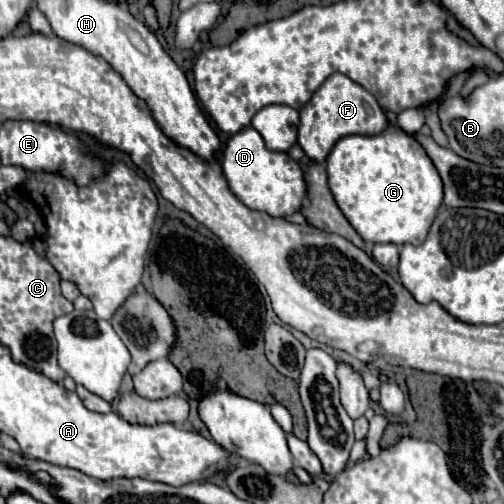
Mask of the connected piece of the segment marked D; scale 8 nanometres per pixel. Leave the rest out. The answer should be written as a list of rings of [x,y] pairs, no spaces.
[[[243,127],[227,139],[221,163],[229,189],[247,207],[265,211],[271,217],[283,217],[301,209],[301,201],[305,199],[305,179],[301,167],[287,153],[265,149],[261,135],[253,127]]]

